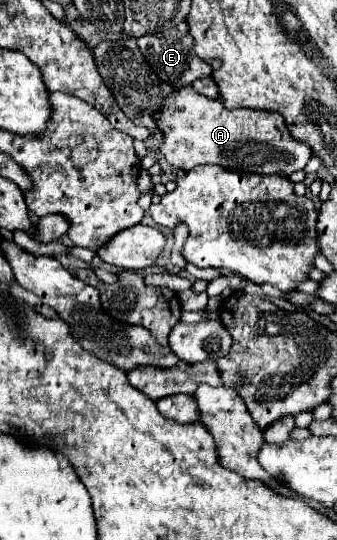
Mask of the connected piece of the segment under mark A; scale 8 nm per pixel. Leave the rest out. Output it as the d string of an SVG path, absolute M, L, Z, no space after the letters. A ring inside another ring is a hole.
M183 87L167 97L157 125L165 137L161 153L175 169L183 171L211 163L231 171L283 177L303 169L313 155L309 145L291 137L279 113L259 109L227 109L221 101L195 93L193 87Z

